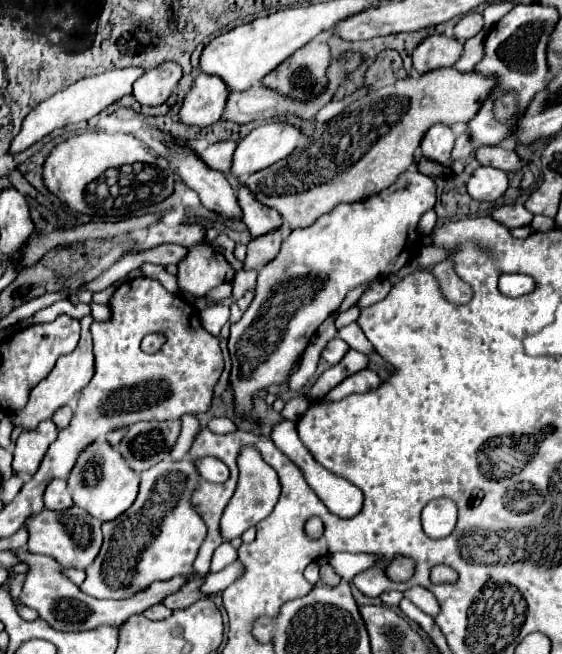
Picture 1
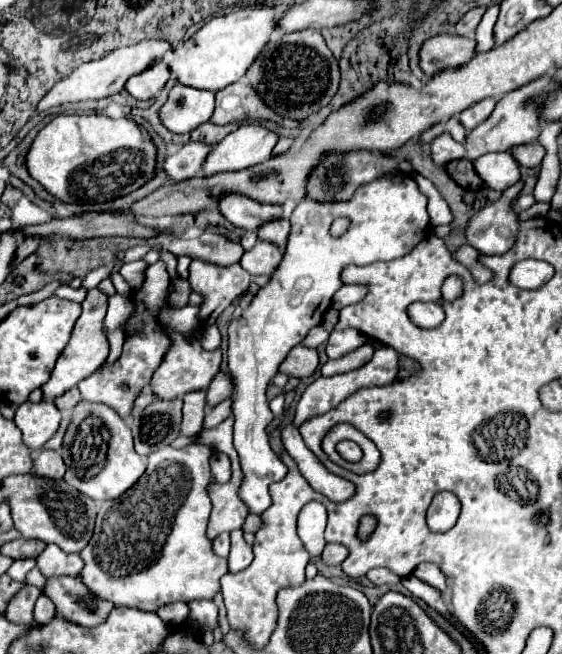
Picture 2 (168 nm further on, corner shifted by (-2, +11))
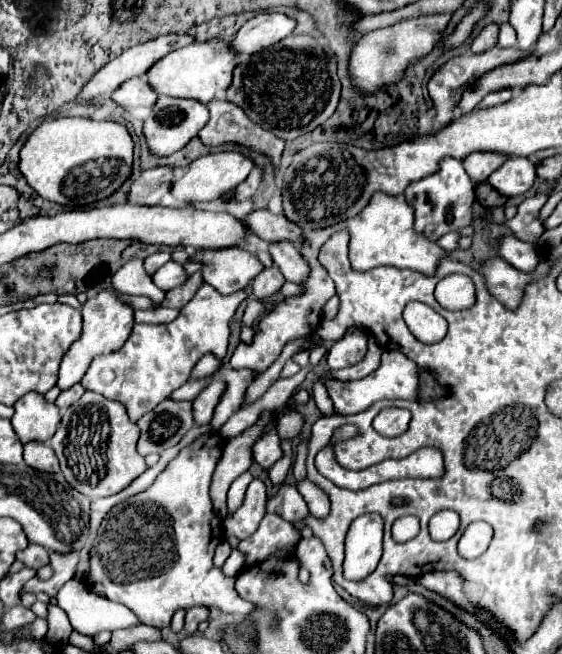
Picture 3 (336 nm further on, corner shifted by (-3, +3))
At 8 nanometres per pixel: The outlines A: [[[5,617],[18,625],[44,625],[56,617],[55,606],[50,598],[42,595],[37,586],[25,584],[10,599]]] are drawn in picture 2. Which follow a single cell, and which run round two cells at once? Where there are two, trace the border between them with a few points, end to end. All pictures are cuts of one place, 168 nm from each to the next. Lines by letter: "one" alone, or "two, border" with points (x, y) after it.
A: two, border (41, 594), (35, 600), (32, 608), (32, 622), (34, 625)

